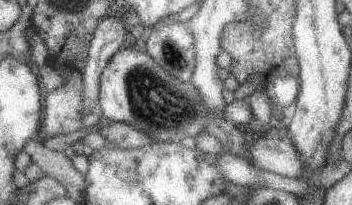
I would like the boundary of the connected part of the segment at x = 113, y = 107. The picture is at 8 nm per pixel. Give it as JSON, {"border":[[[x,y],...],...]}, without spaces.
{"border":[[[122,48],[114,55],[101,78],[99,113],[106,119],[132,124],[156,142],[174,143],[210,130],[210,106],[192,82],[184,82],[156,62],[148,51]]]}

